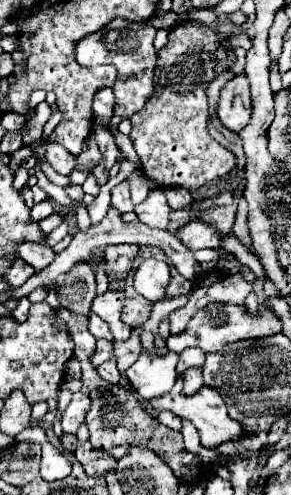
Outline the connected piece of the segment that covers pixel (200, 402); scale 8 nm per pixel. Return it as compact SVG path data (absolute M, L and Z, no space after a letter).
M179 378L179 382L175 382L175 386L171 388L171 392L167 392L163 398L153 398L151 400L151 406L155 410L159 410L159 412L161 410L169 410L169 412L173 412L173 414L177 414L181 418L191 420L193 426L199 430L201 446L205 446L209 450L217 450L221 444L227 444L227 442L239 444L239 442L247 440L249 434L245 432L245 428L239 422L235 422L229 416L227 406L225 406L225 402L223 402L223 398L221 398L221 394L217 390L213 390L211 386L203 386L197 394L185 396L185 394L181 394L181 388L183 388L183 380Z

